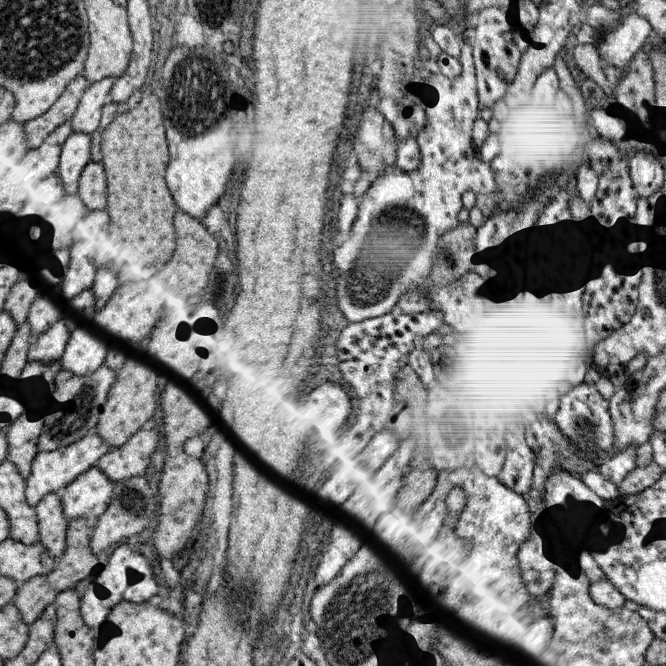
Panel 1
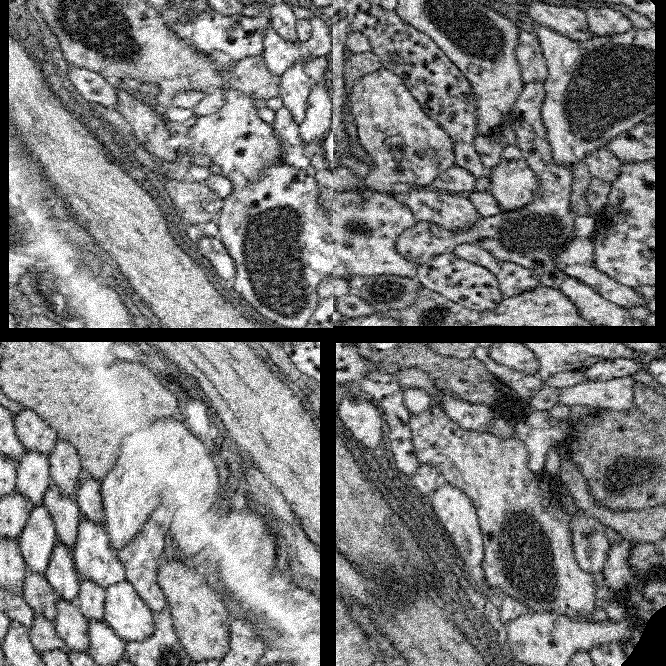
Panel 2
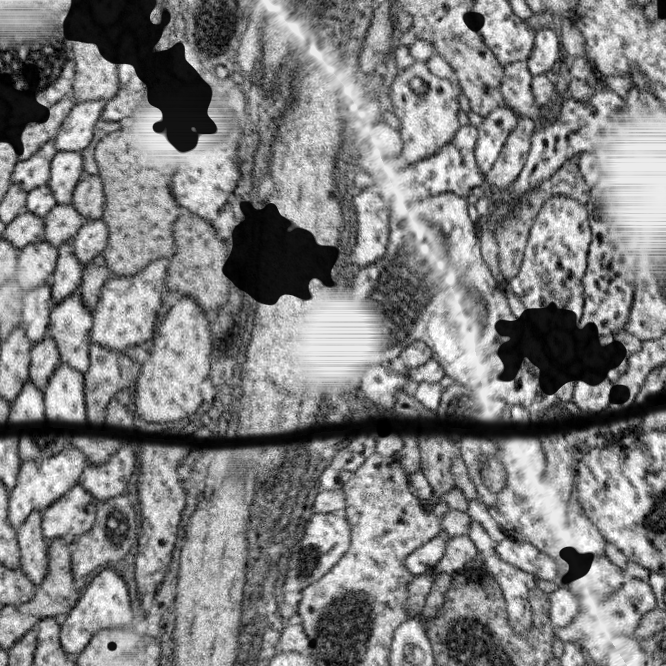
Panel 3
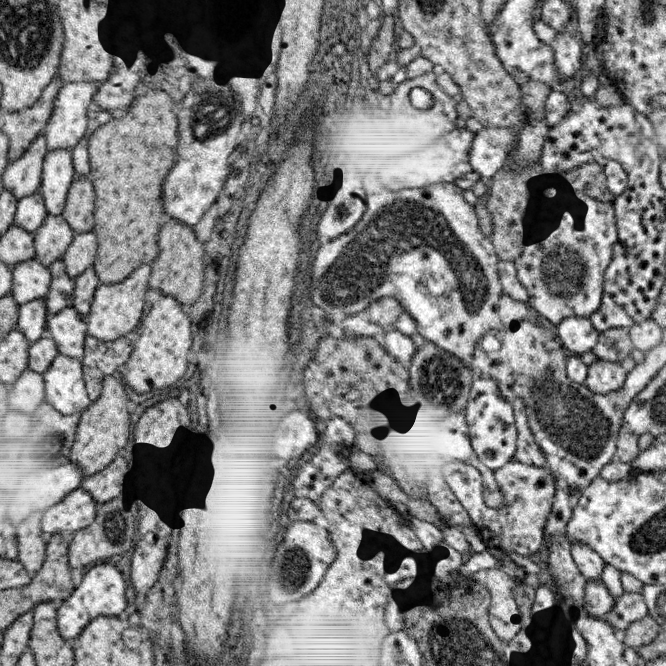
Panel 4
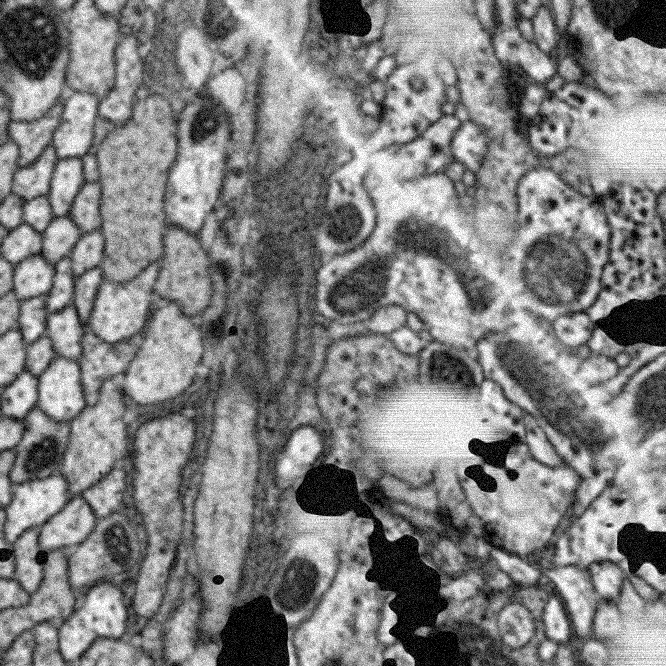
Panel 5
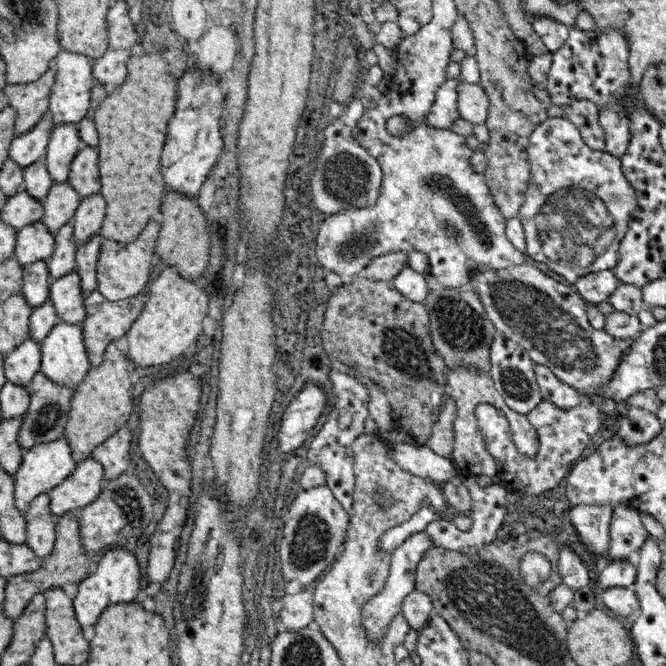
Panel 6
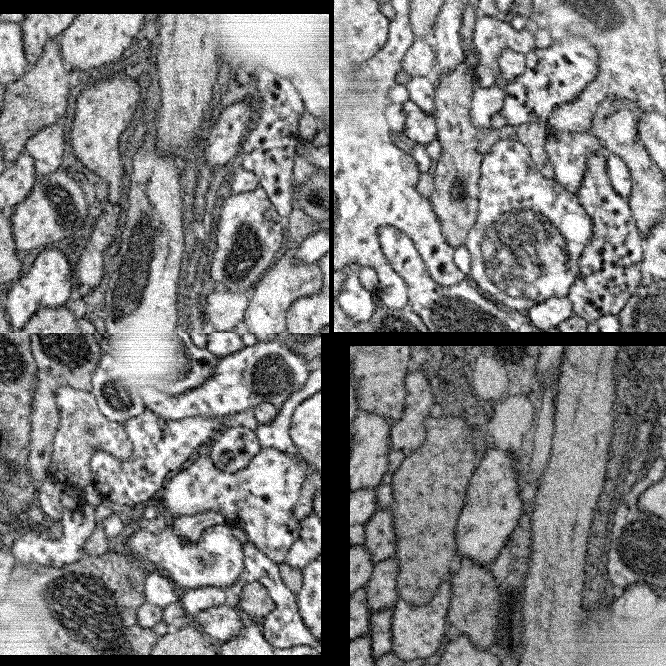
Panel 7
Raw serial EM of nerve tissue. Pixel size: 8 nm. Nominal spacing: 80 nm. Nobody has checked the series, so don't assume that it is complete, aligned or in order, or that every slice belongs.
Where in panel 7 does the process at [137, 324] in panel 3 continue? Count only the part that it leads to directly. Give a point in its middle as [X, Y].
[416, 630]

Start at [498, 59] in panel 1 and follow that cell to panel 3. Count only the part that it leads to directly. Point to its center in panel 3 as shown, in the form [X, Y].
[511, 39]

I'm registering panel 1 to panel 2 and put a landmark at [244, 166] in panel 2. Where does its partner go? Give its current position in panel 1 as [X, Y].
[431, 145]

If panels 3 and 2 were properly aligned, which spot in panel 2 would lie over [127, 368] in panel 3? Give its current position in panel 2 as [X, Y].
[152, 543]

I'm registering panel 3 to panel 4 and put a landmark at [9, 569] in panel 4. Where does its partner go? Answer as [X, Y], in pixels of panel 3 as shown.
[6, 587]

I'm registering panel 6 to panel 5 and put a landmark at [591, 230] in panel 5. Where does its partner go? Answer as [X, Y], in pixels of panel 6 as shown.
[609, 189]

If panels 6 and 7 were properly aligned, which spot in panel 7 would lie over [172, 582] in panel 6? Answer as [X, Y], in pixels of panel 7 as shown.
[108, 279]

